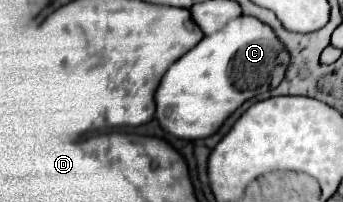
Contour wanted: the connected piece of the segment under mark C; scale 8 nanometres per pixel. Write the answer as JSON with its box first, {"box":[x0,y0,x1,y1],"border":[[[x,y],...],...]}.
{"box":[155,16,289,140],"border":[[[237,16],[217,28],[215,34],[205,36],[195,48],[183,54],[159,82],[155,92],[155,118],[159,120],[161,128],[177,138],[183,140],[199,140],[215,134],[219,126],[225,122],[229,114],[233,114],[243,102],[259,94],[261,90],[273,90],[281,80],[289,64],[289,54],[283,44],[275,38],[273,30],[251,16]]]}

